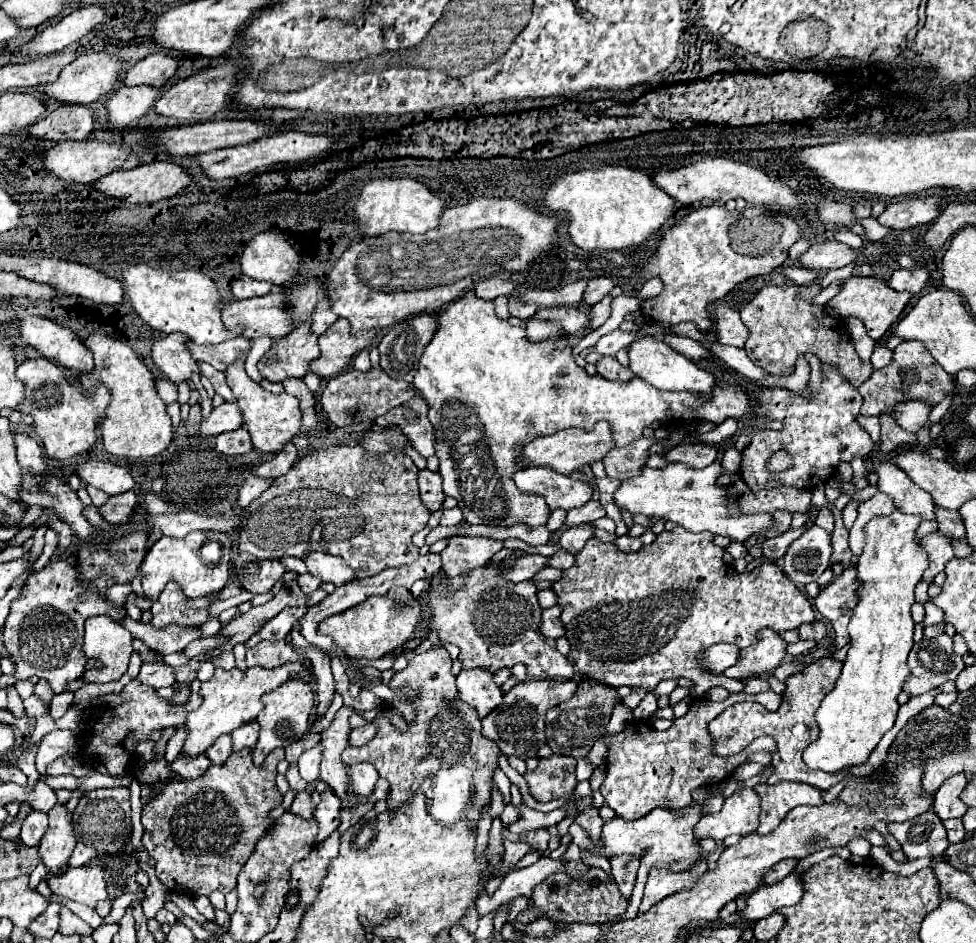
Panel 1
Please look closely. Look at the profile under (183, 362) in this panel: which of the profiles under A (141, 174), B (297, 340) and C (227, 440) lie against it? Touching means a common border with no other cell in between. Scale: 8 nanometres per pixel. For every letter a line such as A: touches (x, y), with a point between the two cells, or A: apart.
A: apart
B: apart
C: apart

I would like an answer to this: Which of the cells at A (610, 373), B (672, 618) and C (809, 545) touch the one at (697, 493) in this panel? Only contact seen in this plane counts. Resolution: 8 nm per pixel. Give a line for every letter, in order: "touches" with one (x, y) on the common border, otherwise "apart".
A: apart
B: touches (693, 531)
C: apart

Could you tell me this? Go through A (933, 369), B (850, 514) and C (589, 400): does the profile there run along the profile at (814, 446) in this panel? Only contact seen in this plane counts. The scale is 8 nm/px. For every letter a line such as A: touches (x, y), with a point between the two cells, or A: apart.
A: touches (862, 399)
B: apart
C: touches (752, 409)

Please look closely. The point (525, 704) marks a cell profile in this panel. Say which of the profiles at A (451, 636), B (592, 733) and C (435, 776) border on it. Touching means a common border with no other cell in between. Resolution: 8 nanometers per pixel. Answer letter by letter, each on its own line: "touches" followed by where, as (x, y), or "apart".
A: touches (551, 679)
B: touches (556, 706)
C: touches (488, 738)

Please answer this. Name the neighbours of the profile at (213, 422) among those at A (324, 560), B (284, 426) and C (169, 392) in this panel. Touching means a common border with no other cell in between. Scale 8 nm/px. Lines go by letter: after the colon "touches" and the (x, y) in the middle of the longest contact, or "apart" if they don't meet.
A: apart
B: touches (241, 412)
C: apart

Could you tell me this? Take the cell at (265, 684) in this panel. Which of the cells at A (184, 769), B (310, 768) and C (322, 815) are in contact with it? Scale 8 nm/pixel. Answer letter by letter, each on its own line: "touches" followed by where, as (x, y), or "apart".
A: touches (191, 758)
B: apart
C: apart

